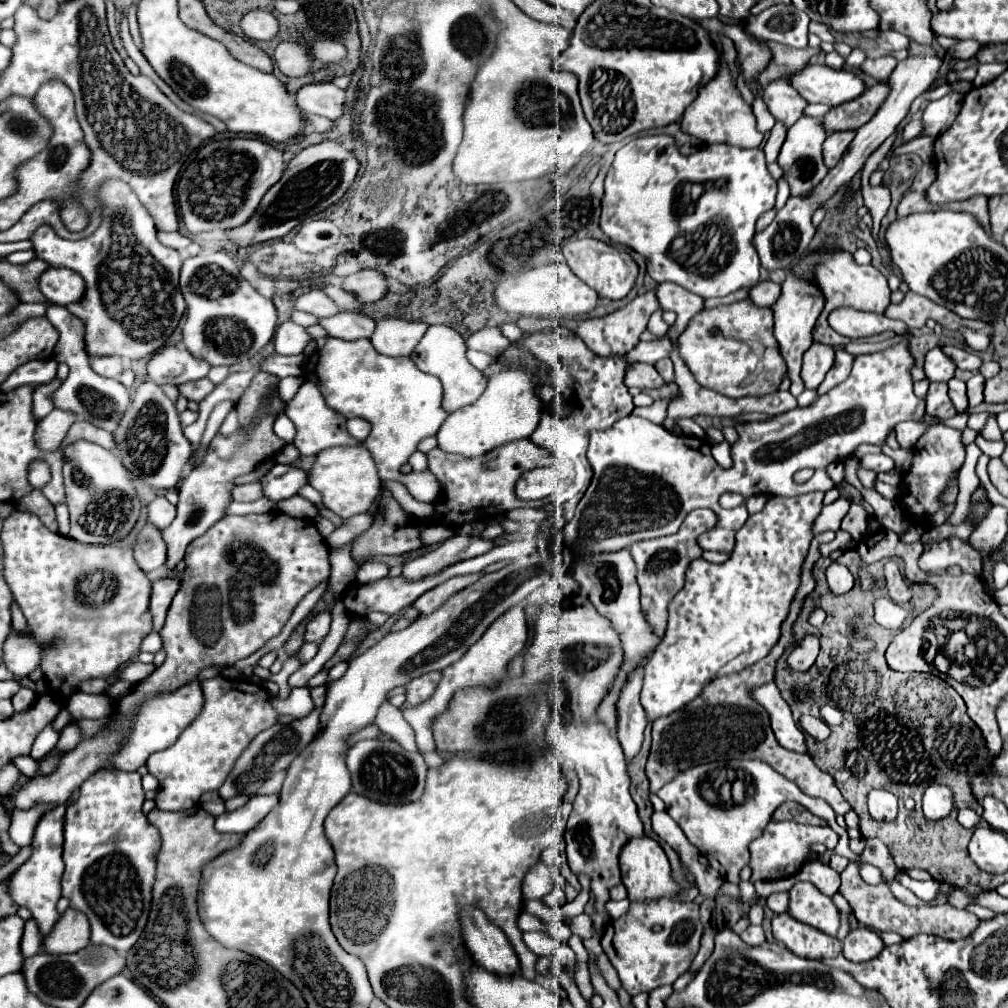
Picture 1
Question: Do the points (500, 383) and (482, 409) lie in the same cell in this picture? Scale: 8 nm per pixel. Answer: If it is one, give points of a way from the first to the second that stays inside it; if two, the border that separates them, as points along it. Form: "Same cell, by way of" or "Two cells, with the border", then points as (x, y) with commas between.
Same cell, by way of (493, 396)

